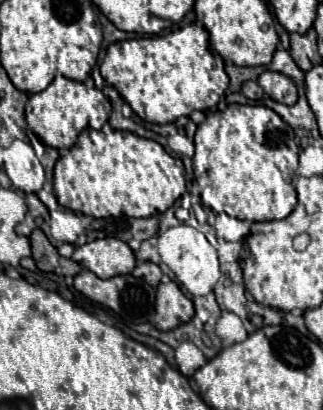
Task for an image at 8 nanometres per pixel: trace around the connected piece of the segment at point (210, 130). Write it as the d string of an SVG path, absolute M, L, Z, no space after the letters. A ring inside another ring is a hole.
M228 105L226 111L216 111L212 115L206 117L204 123L198 125L196 129L196 135L194 135L194 145L196 145L196 153L192 157L194 161L194 177L202 189L202 203L210 209L214 209L216 213L226 212L227 215L232 217L238 217L238 219L246 219L246 221L274 221L274 219L284 219L292 213L292 209L296 207L296 189L292 187L292 177L294 177L294 171L298 167L298 143L294 141L294 133L292 129L282 121L282 117L264 107L264 105Z

